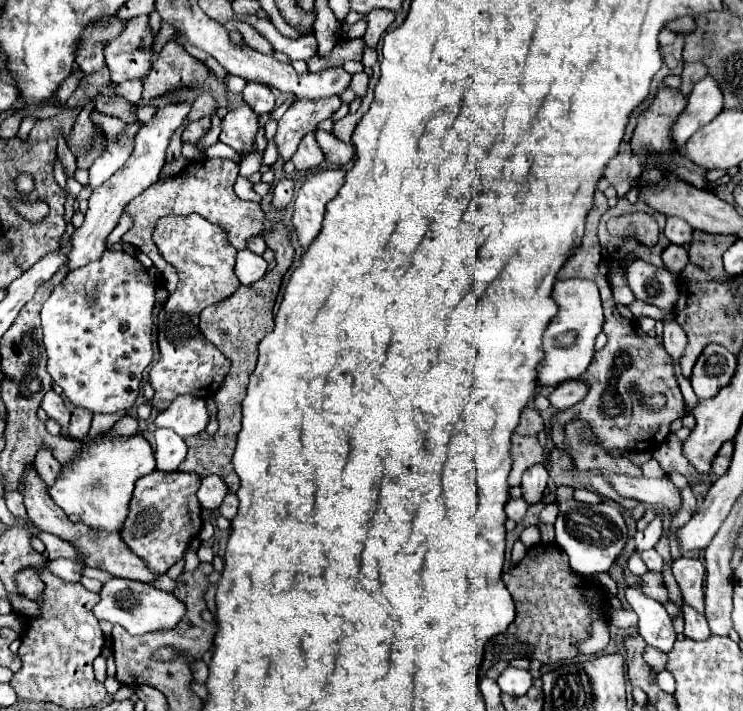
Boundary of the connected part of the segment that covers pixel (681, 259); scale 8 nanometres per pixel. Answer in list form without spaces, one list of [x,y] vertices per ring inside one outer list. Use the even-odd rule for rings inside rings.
[[[673,244],[663,250],[663,256],[661,256],[661,258],[663,258],[665,268],[667,268],[669,272],[673,272],[673,274],[681,272],[681,270],[685,268],[685,264],[689,262],[687,250],[681,248],[681,246],[673,246]]]

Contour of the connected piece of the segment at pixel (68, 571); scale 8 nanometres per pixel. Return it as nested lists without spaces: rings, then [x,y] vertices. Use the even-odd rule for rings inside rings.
[[[59,558],[59,560],[51,560],[51,562],[47,564],[47,568],[49,568],[51,574],[61,576],[63,580],[69,580],[69,582],[79,582],[79,580],[81,580],[81,570],[83,570],[83,566],[81,566],[79,562]]]

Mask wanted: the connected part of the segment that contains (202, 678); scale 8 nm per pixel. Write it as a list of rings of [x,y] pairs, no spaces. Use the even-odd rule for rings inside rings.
[[[197,660],[195,664],[191,664],[191,670],[193,670],[193,680],[195,680],[195,682],[201,682],[201,684],[207,682],[209,666],[207,666],[203,660]]]

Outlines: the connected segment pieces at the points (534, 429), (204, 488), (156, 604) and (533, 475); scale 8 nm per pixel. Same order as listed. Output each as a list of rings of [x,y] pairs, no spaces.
[[[525,408],[515,432],[523,434],[523,436],[535,436],[539,430],[543,430],[543,426],[545,424],[543,424],[543,418],[539,416],[539,412],[535,408]]]
[[[211,474],[211,476],[203,478],[201,488],[197,490],[197,498],[199,498],[199,502],[201,502],[203,508],[217,510],[221,506],[221,502],[225,500],[227,492],[229,492],[227,490],[227,484],[219,476]]]
[[[125,578],[107,580],[101,590],[101,602],[97,604],[97,608],[93,608],[99,620],[121,624],[129,634],[171,630],[181,622],[181,618],[185,616],[185,610],[187,610],[185,604],[179,598],[175,598],[171,592],[153,588],[151,584],[145,584],[145,582],[135,582]]]
[[[535,464],[529,470],[525,470],[521,488],[523,488],[523,498],[527,500],[527,504],[535,504],[543,498],[543,490],[547,488],[547,478],[549,474],[543,464]]]

